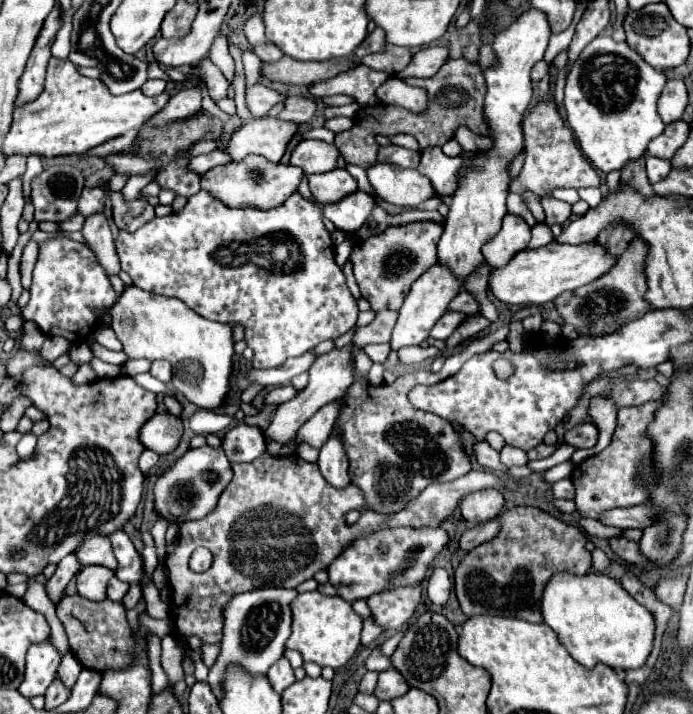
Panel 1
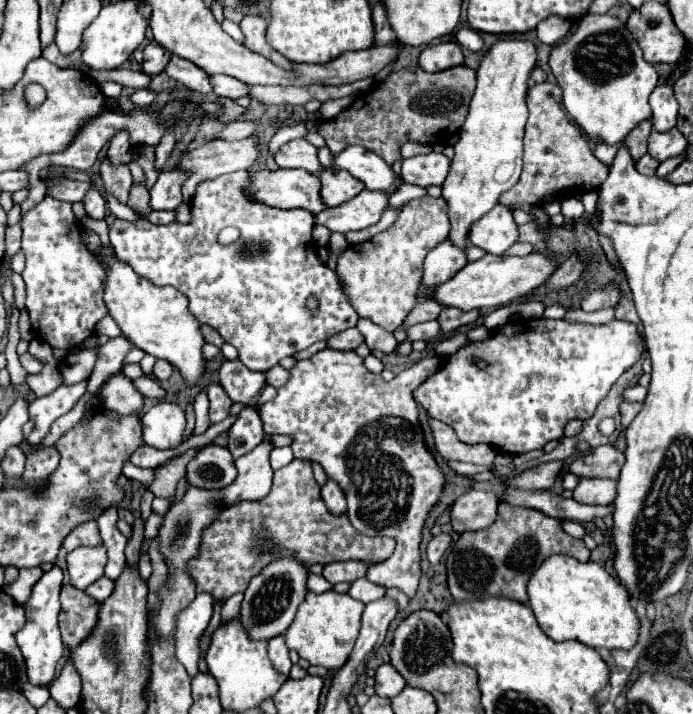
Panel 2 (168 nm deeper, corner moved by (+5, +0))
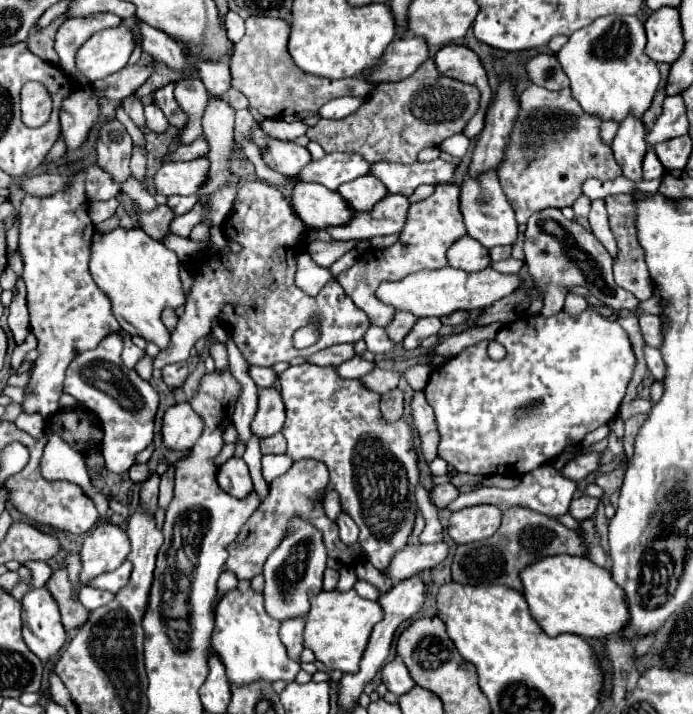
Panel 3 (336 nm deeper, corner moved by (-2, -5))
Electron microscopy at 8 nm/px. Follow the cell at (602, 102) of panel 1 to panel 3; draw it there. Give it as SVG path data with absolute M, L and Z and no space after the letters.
M612 14L608 18L596 18L584 30L576 30L558 52L558 60L570 78L574 98L586 112L602 120L622 122L628 114L640 118L648 110L660 82L658 66L648 58L644 48L644 24L636 16Z

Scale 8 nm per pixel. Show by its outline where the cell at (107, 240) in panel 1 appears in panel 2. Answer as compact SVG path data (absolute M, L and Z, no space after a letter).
M91 189L87 195L85 195L85 211L91 219L103 219L105 213L107 213L107 207L105 207L105 199L101 197L101 193L97 189Z

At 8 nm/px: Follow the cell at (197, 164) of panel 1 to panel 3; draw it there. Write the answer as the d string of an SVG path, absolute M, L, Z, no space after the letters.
M170 196L168 206L176 216L182 216L196 204L196 200L198 200L196 196Z

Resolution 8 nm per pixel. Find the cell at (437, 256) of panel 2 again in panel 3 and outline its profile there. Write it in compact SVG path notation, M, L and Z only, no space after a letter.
M462 236L448 250L448 264L460 270L484 270L490 266L490 254L474 238Z

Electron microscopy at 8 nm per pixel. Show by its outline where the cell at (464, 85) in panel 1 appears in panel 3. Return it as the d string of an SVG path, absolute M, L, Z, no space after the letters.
M428 60L420 70L416 70L412 76L400 80L400 82L382 82L378 84L378 90L370 96L370 102L364 102L354 114L342 120L318 120L316 126L308 128L306 136L314 142L318 142L326 154L332 152L354 152L360 154L368 162L400 162L400 164L412 164L422 148L438 146L444 138L458 134L466 128L468 120L476 114L480 106L480 90L476 86L452 80L442 76L434 60Z

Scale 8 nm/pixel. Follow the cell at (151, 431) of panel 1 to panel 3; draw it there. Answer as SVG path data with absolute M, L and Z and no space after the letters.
M180 402L166 410L162 424L164 446L170 450L190 450L204 432L204 420L192 410L190 402Z

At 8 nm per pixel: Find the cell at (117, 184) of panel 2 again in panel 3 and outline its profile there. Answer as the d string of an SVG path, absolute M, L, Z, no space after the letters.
M116 118L100 126L96 138L96 156L98 166L108 170L118 184L122 184L130 176L132 138Z

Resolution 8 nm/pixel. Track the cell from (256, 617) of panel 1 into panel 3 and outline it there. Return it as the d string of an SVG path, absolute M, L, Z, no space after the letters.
M292 518L288 534L264 564L266 612L276 620L306 614L310 610L310 594L318 594L322 590L322 574L326 568L326 560L328 554L324 550L320 530L316 530L316 526L312 526L310 522L304 522L304 518Z

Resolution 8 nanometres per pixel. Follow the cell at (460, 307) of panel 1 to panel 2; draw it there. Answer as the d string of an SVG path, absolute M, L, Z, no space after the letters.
M425 301L413 307L413 311L405 317L405 325L415 325L415 323L423 323L423 321L431 321L437 319L441 315L441 311L445 309L445 305L437 305L435 301Z

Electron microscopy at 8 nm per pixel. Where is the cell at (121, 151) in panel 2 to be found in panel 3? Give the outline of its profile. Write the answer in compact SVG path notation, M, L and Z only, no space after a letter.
M128 96L122 100L122 108L134 120L138 128L144 128L144 102L138 96Z

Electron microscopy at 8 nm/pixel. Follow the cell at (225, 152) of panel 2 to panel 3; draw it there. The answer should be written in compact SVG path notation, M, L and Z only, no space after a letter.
M196 158L188 162L164 162L162 168L154 174L154 190L162 196L174 194L196 194L196 190L208 178L208 160Z

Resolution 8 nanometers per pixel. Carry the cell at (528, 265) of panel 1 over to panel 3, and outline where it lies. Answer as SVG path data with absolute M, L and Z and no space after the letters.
M444 266L440 270L422 270L410 274L398 282L382 282L376 290L376 298L394 310L412 312L416 318L426 318L422 314L432 314L436 318L452 314L456 310L484 310L492 306L492 302L512 294L520 286L520 276L500 274L490 266L480 272L464 272L452 266Z

